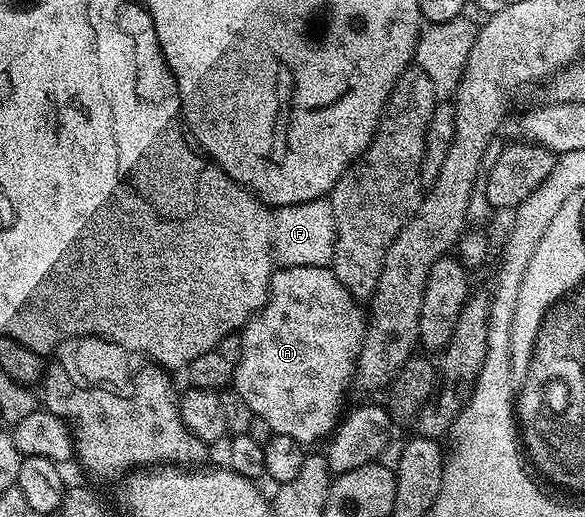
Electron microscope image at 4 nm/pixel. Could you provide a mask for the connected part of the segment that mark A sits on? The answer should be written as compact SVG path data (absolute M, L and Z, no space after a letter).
M284 266L272 273L267 302L241 331L241 360L233 383L252 415L268 422L272 434L293 436L293 440L304 444L322 443L339 425L339 409L347 398L347 389L353 386L363 334L367 331L365 310L359 306L362 305L328 267Z

